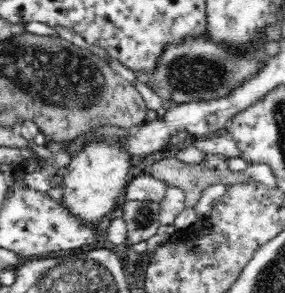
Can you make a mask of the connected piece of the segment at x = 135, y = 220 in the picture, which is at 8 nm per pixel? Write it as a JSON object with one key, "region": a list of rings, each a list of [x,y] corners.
{"region":[[[151,200],[127,201],[122,205],[123,220],[127,228],[127,245],[132,246],[142,240],[151,238],[161,226],[161,205]]]}

